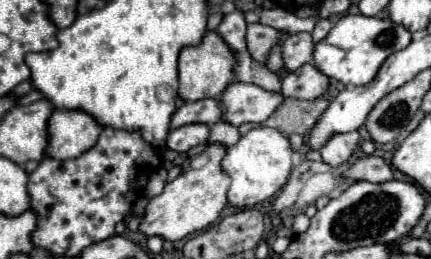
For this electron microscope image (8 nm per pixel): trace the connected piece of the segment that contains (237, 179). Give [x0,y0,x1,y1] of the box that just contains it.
[222,127,292,207]

